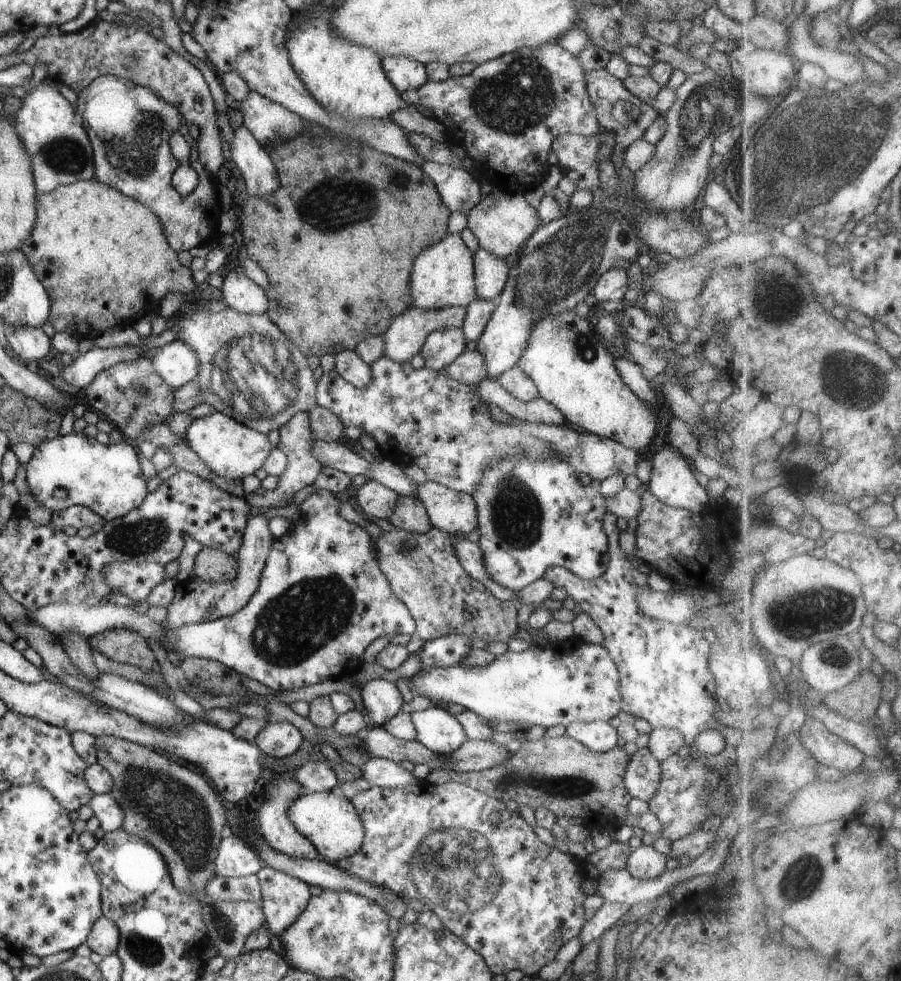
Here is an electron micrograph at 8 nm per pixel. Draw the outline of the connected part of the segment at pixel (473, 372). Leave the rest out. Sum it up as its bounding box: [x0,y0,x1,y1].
[444,350,489,386]

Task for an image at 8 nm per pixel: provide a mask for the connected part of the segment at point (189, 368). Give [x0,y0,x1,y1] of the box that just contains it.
[152,339,199,389]

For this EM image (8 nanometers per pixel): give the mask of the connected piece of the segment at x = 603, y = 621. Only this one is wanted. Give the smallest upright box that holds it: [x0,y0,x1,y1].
[543,513,761,769]

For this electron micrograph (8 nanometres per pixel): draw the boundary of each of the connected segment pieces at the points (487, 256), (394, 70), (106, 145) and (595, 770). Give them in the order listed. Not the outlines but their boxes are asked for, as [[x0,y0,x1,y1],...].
[[473,247,510,301],[382,57,428,93],[77,75,222,254],[426,735,632,823]]

